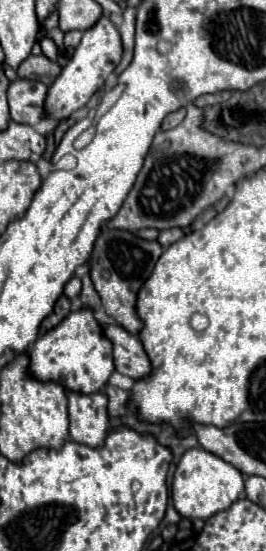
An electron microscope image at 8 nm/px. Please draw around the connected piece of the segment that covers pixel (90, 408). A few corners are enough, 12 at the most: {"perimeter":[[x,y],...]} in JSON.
{"perimeter":[[68,392],[70,438],[104,444],[108,396]]}

